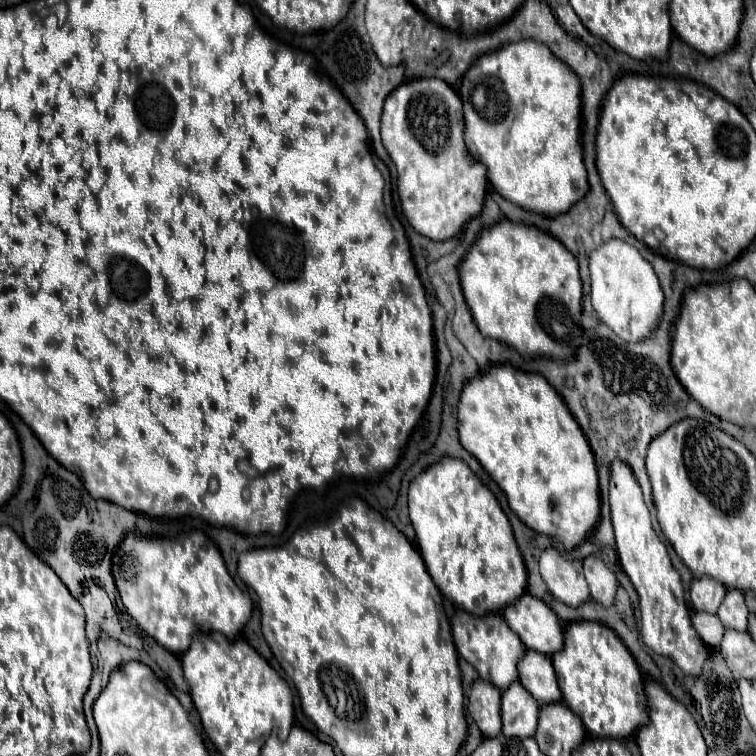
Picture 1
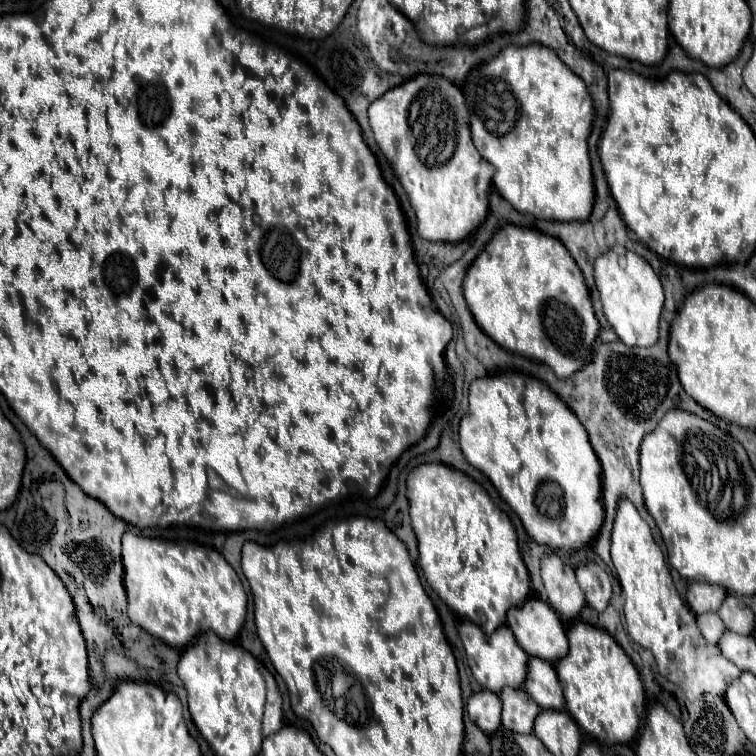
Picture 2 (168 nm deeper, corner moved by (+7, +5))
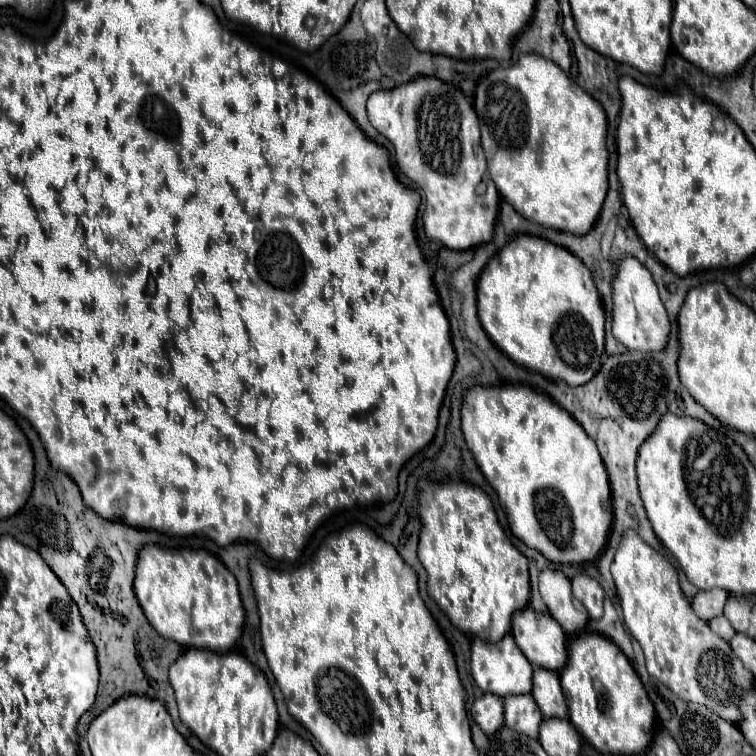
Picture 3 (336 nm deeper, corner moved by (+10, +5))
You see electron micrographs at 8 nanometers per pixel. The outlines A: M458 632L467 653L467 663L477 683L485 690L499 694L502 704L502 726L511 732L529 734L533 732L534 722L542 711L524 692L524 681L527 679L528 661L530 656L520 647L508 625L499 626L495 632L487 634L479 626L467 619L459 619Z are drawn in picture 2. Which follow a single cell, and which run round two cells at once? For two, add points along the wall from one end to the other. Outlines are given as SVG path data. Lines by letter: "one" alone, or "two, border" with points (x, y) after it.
A: two, border (522, 688), (504, 687), (497, 693)

